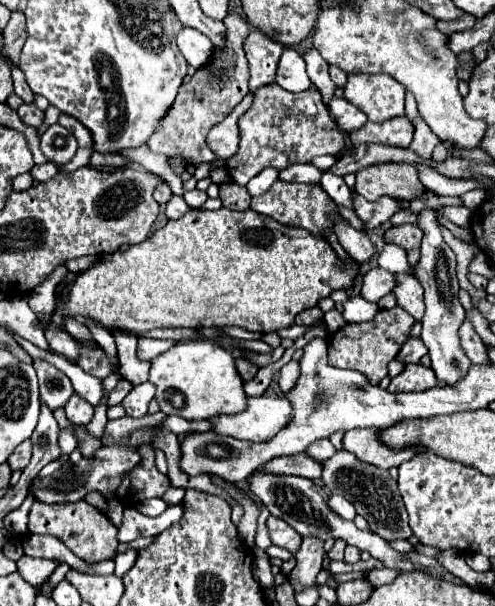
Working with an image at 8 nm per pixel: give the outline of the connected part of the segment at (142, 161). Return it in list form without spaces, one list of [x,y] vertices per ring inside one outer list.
[[[141,147],[141,149],[129,149],[129,153],[121,153],[121,155],[131,157],[145,171],[157,173],[159,177],[163,177],[163,181],[171,187],[171,191],[175,195],[183,195],[183,183],[179,179],[179,175],[167,165],[167,157],[163,153],[155,153],[149,147]]]

